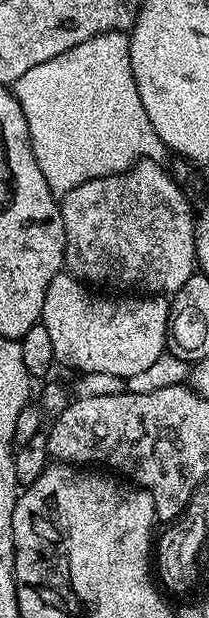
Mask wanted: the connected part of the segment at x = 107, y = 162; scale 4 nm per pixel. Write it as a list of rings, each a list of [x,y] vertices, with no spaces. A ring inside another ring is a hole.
[[[125,32],[99,33],[54,60],[58,61],[58,101],[30,103],[30,109],[22,109],[36,163],[54,194],[62,197],[93,178],[125,173],[141,160],[165,162],[168,150],[160,135],[152,129],[148,111],[140,100],[138,85],[132,75],[130,39]]]

